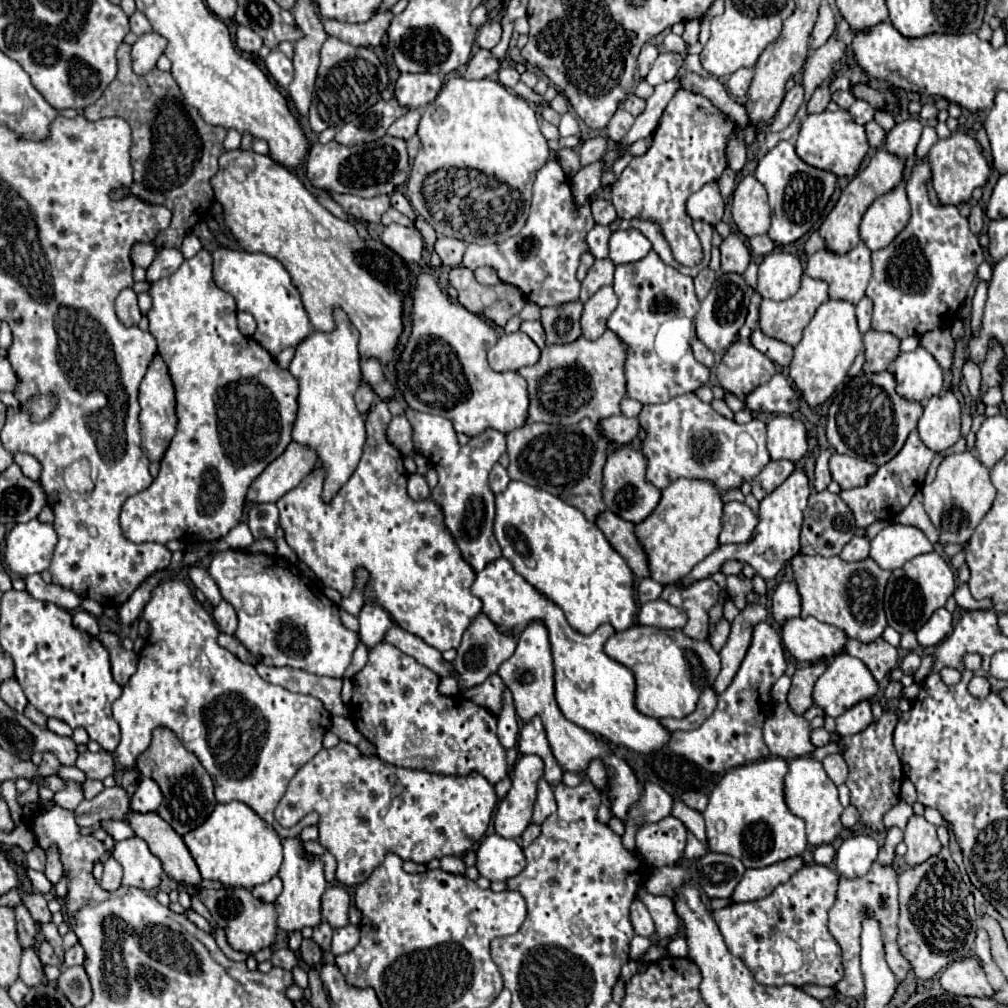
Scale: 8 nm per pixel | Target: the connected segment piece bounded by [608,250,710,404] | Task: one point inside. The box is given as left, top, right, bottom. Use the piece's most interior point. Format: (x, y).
(649, 292)

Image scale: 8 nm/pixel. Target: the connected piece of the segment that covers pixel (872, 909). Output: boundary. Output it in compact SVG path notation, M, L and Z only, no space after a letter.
M878 862L872 864L870 872L862 878L852 878L844 880L840 878L838 882L838 894L836 902L828 912L828 932L836 938L836 942L842 948L842 964L844 964L844 976L842 980L834 986L842 996L862 996L864 994L864 974L860 972L860 924L864 922L866 916L872 916L882 930L884 936L884 954L888 968L894 972L898 980L904 980L906 974L910 972L908 960L904 960L900 948L898 948L898 884L896 884L898 872L888 866L880 866Z

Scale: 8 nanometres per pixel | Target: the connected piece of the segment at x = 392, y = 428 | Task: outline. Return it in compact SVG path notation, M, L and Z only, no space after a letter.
M394 416L388 426L386 436L406 458L412 458L416 462L420 474L428 472L428 460L420 452L416 452L414 442L412 442L412 426L406 420L406 416Z

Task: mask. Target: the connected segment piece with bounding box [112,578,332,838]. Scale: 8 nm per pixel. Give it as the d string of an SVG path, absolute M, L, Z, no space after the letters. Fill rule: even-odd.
M168 578L164 584L152 588L152 596L142 612L142 618L150 624L150 636L140 652L136 674L128 680L128 684L122 688L122 696L112 706L114 718L120 724L122 732L120 744L114 752L118 762L124 768L134 768L138 754L150 746L152 730L156 726L174 730L182 740L182 726L188 718L194 716L198 722L202 722L204 728L196 740L186 742L184 746L196 754L196 758L212 776L218 802L238 800L248 804L264 822L272 824L280 838L300 836L306 826L318 824L318 813L311 812L296 826L282 828L274 820L274 808L284 796L294 774L322 750L322 738L332 724L330 712L324 708L324 704L320 704L320 700L314 696L294 694L276 684L268 684L258 676L252 664L238 660L234 654L222 648L218 644L220 630L216 628L214 618L202 608L198 600L194 600L192 590L182 580Z

